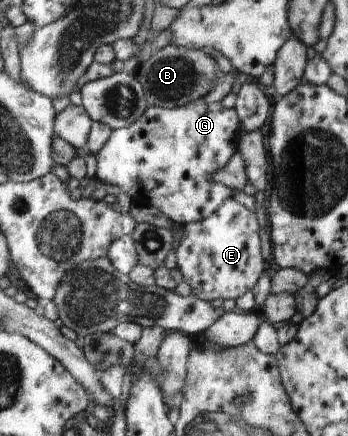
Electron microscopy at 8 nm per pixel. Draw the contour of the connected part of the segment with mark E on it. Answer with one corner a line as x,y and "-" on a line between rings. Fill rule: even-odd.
228,198
208,219
185,225
182,231
181,242
173,258
183,275
183,281
190,285
194,296
207,302
236,299
256,285
266,261
260,251
254,211

